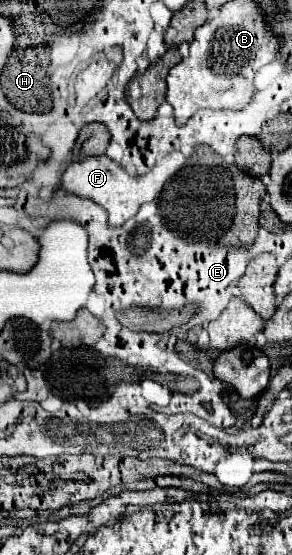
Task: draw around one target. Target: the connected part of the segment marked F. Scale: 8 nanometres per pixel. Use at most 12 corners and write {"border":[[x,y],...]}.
{"border":[[173,151],[131,177],[107,155],[65,169],[59,189],[95,201],[121,227],[183,167]]}

